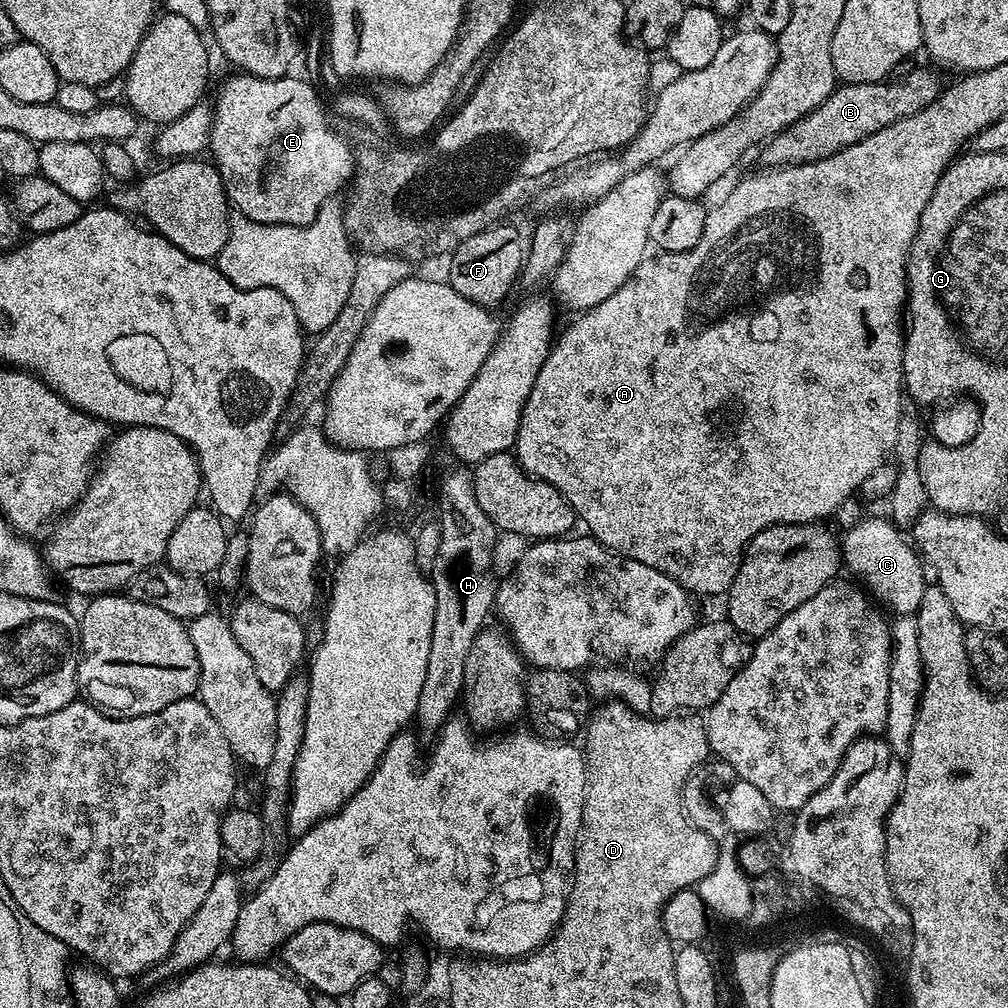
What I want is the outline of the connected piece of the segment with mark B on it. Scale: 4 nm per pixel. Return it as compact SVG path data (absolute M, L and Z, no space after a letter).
M918 66L910 74L893 79L891 82L841 83L829 94L826 102L822 102L822 106L818 106L798 122L783 128L781 132L771 137L770 143L763 149L765 158L772 166L810 164L846 146L854 146L854 142L862 142L862 138L870 138L870 134L878 134L878 130L902 118L910 118L910 114L918 114L918 110L930 106L930 102L934 102L942 91L940 76L935 72L937 69L932 68Z

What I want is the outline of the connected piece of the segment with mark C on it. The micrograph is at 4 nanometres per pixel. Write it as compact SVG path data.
M868 516L862 522L858 522L858 526L843 533L842 560L846 568L857 576L855 579L881 605L889 604L896 614L915 614L920 611L920 603L926 594L925 565L917 549L909 543L906 536L904 541L904 536L905 533L897 528L892 520L884 520L882 516Z

